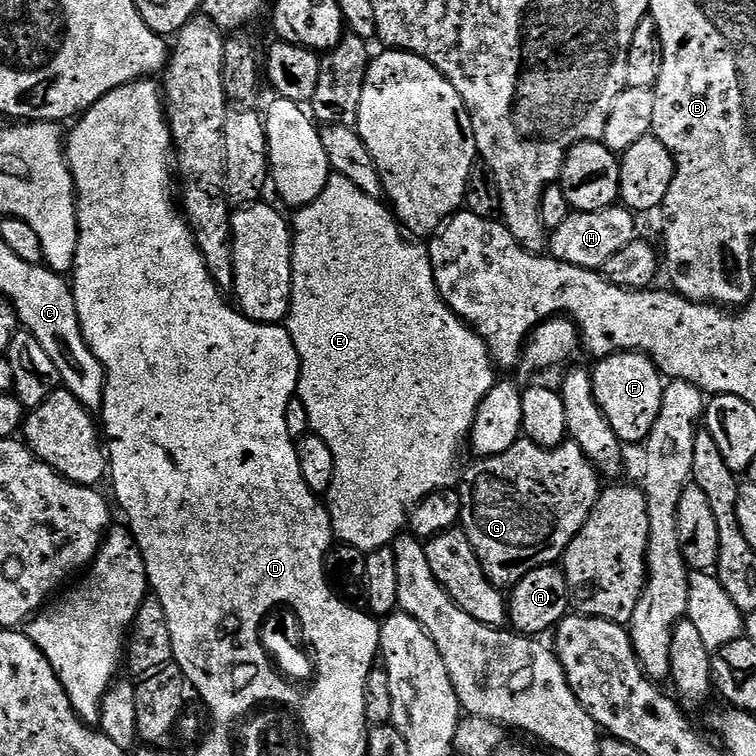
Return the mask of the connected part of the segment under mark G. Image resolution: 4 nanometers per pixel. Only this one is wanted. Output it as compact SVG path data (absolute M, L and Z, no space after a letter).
M521 438L505 453L480 458L474 463L477 464L470 465L464 476L464 488L459 489L459 523L478 554L486 578L501 590L511 589L534 570L555 565L600 501L602 477L574 442L543 448L530 439Z

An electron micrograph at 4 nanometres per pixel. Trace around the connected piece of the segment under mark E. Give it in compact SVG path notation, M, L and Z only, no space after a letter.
M329 175L322 194L305 208L299 209L291 221L292 226L292 305L288 311L286 327L300 355L300 387L298 399L306 406L306 418L310 418L311 435L322 438L334 454L334 482L326 497L328 515L332 518L332 531L341 545L357 548L365 554L387 548L405 531L410 513L428 496L447 489L455 478L456 459L460 447L465 447L479 406L498 383L498 372L488 353L484 339L472 331L460 317L452 313L452 307L440 296L434 278L432 260L427 247L404 241L405 233L391 207L379 199L363 193L349 178Z

